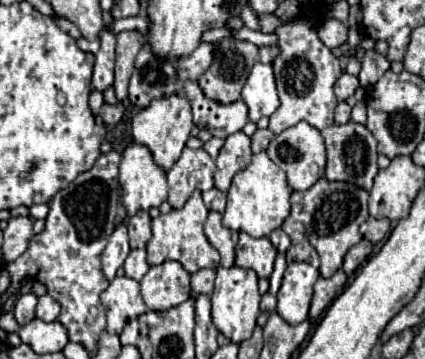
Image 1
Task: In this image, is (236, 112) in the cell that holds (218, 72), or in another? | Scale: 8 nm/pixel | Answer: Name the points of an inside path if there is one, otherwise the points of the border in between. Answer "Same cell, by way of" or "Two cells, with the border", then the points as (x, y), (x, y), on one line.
Two cells, with the border (198, 81), (200, 88), (208, 98), (213, 98), (215, 101), (222, 102), (222, 104), (231, 104), (241, 99)

